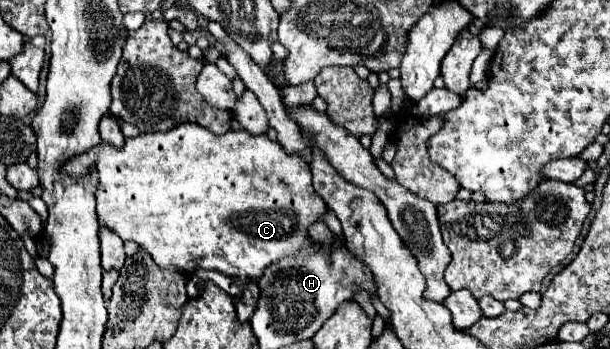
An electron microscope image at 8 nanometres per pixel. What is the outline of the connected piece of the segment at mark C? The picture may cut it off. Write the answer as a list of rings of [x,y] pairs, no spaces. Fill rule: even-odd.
[[[185,123],[167,133],[141,133],[127,139],[121,151],[101,143],[95,151],[71,159],[65,171],[85,175],[93,163],[99,171],[99,225],[113,229],[123,241],[135,241],[159,267],[175,267],[185,273],[213,269],[239,283],[259,281],[269,265],[311,247],[307,231],[327,213],[327,205],[311,187],[309,163],[297,153],[287,153],[267,135],[251,135],[245,129],[213,135],[205,127]]]

